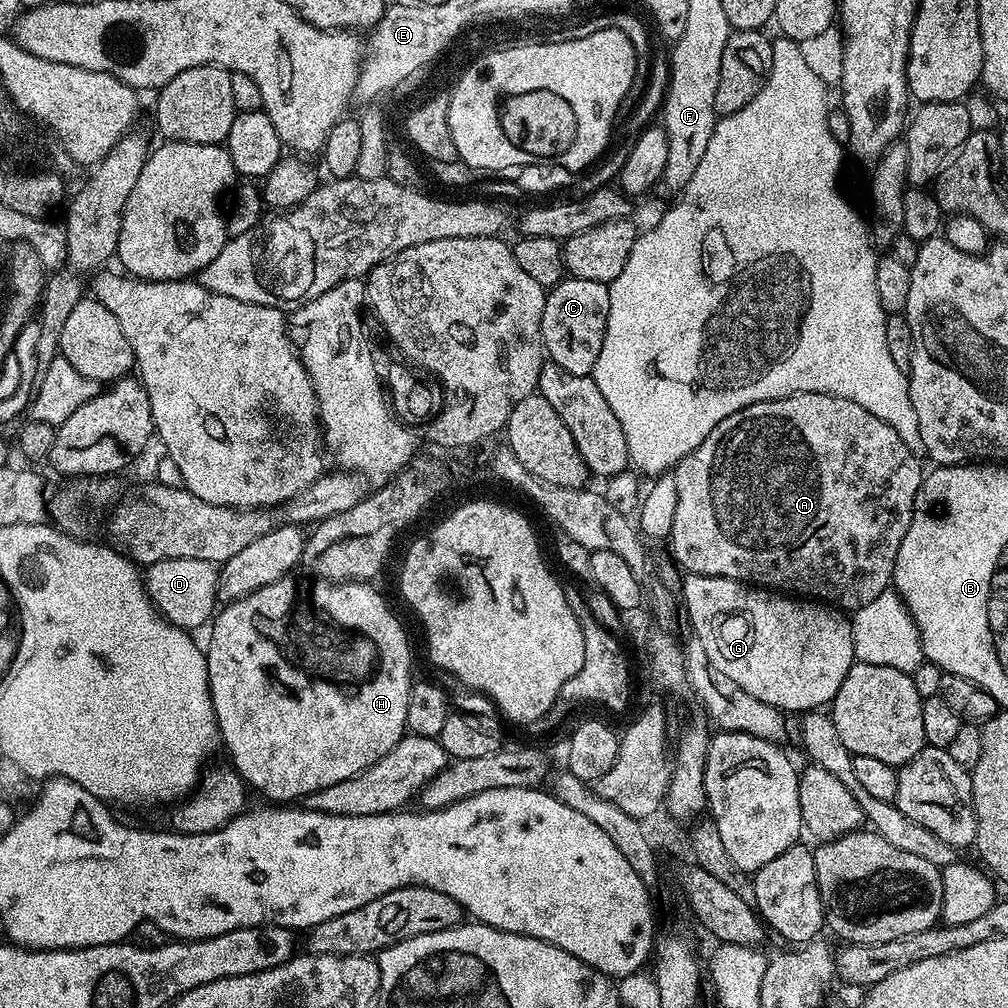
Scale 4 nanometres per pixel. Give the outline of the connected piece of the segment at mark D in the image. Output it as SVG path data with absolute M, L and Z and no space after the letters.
M170 558L162 562L147 565L142 579L144 588L156 611L168 621L169 624L185 630L197 630L213 619L218 608L217 592L219 590L220 568L210 562L202 562L202 558Z

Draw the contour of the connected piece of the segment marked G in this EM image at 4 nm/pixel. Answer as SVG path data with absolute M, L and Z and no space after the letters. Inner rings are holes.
M688 574L683 578L685 579L683 611L684 608L688 611L688 620L692 623L693 630L696 631L693 632L695 639L702 642L702 650L706 650L708 662L718 670L718 674L726 674L726 678L731 678L737 686L742 686L742 690L746 690L746 694L750 694L753 698L758 698L761 702L766 702L770 706L779 708L785 714L791 714L791 712L803 714L831 705L832 699L838 694L838 686L842 686L842 678L846 678L850 666L857 663L854 654L854 642L852 641L852 622L841 609L830 604L817 602L811 598L797 598L792 594L781 594L775 590L743 584L740 580L731 580L721 576Z

